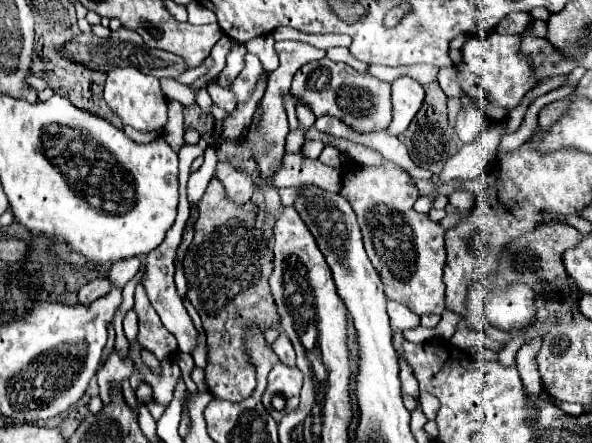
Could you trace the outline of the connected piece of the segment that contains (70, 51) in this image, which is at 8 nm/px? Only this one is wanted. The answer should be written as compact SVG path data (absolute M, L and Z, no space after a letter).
M120 28L118 32L112 32L110 38L98 38L94 34L80 34L78 38L74 38L68 46L66 46L66 54L70 58L74 58L76 62L86 64L90 70L100 70L100 72L108 72L110 68L116 66L134 66L144 74L156 76L156 78L172 78L176 80L178 76L182 76L188 66L184 66L184 60L178 58L176 54L168 54L166 50L154 50L148 48L142 38L126 28Z

